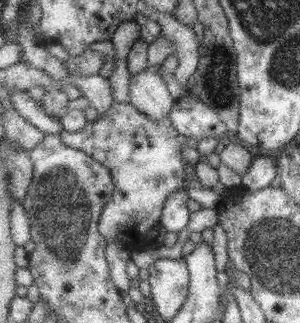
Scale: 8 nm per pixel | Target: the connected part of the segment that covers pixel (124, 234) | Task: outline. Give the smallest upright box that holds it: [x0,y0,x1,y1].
[60,102,187,250]

